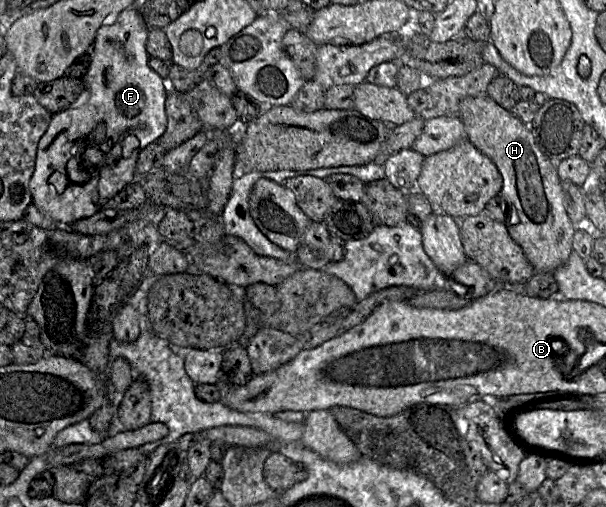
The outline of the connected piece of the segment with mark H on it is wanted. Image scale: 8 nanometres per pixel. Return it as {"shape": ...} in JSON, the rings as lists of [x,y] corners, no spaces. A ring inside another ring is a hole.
{"shape":[[[487,94],[464,98],[459,104],[457,116],[463,122],[466,138],[495,163],[503,177],[501,195],[508,204],[505,225],[509,235],[522,248],[535,272],[553,272],[568,260],[573,251],[572,243],[576,231],[565,209],[556,163],[538,148],[529,125],[502,108]]]}

